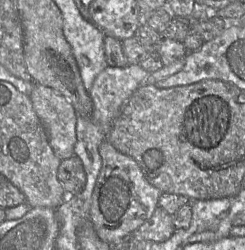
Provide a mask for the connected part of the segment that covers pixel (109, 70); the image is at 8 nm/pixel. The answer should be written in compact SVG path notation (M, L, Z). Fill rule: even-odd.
M129 64L125 67L107 66L95 78L92 87L88 91L93 103L93 110L90 116L77 116L76 120L76 143L74 155L80 158L86 174L86 183L83 190L76 195L84 202L91 204L92 192L100 172L102 160L99 154L99 145L106 140L107 134L122 108L131 95L141 86L155 84L152 81L150 72L144 70L139 64Z

